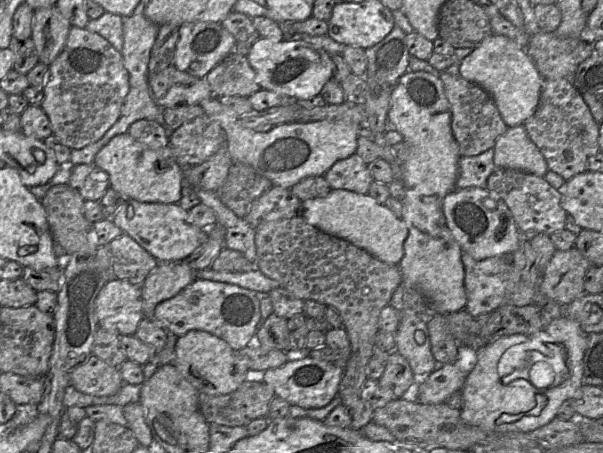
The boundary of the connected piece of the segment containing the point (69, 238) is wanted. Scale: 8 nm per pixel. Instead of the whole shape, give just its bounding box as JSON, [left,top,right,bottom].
[41,184,99,255]

